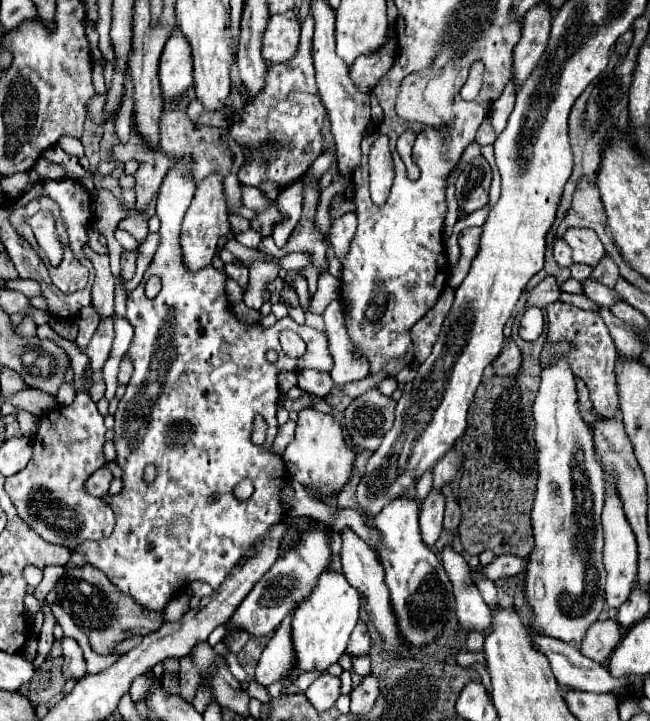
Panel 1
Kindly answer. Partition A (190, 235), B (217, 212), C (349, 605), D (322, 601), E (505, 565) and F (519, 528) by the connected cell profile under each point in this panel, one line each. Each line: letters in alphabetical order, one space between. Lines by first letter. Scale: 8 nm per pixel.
A B
C D
E
F

